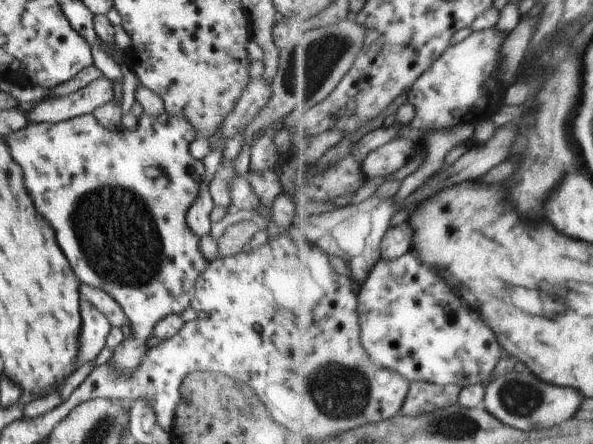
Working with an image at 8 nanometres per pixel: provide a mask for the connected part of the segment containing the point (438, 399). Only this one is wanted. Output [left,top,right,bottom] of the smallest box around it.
[403,381,463,417]

